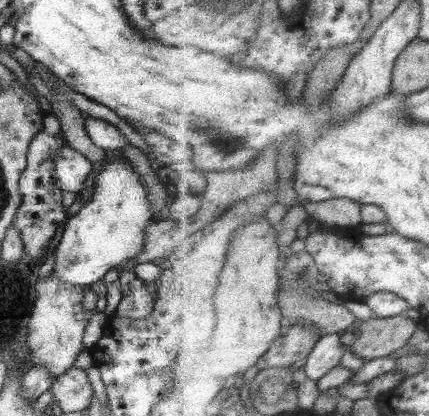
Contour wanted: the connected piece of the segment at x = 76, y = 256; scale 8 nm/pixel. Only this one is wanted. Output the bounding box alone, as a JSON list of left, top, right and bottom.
[54,157,153,288]

